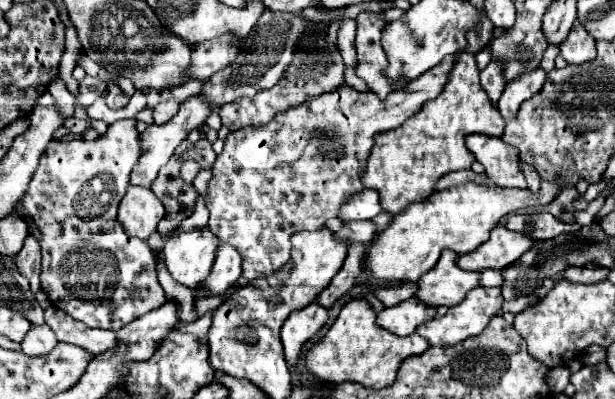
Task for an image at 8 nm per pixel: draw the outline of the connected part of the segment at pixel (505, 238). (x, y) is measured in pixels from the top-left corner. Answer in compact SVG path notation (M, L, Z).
M494 227L486 243L458 257L458 267L466 271L484 271L484 269L502 271L504 267L516 263L516 259L520 259L526 251L530 251L532 245L534 241L522 233L508 231L506 227Z

